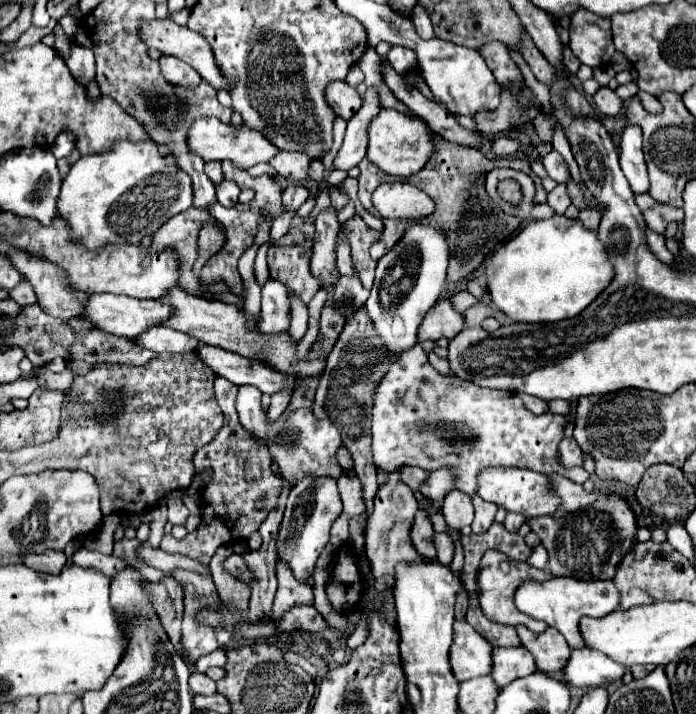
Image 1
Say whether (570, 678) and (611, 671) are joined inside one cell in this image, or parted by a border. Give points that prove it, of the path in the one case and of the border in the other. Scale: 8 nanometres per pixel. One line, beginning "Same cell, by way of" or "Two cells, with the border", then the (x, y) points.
Same cell, by way of (590, 674)

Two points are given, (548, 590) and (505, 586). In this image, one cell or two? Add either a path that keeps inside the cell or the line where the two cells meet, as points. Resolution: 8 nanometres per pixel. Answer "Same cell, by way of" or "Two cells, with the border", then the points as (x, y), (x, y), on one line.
Two cells, with the border (541, 579), (523, 581), (517, 587), (513, 599), (519, 611), (526, 613), (529, 617), (533, 617), (533, 619), (544, 621), (548, 626)

